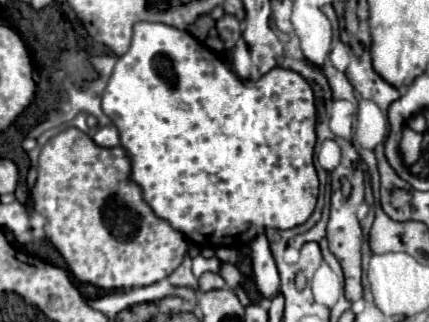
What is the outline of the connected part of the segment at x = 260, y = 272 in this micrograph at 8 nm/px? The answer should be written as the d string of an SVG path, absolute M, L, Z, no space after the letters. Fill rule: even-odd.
M264 234L252 240L250 256L252 256L252 270L254 270L258 290L262 292L262 296L272 298L274 294L280 292L280 276L278 276L274 256L270 252L270 246Z

